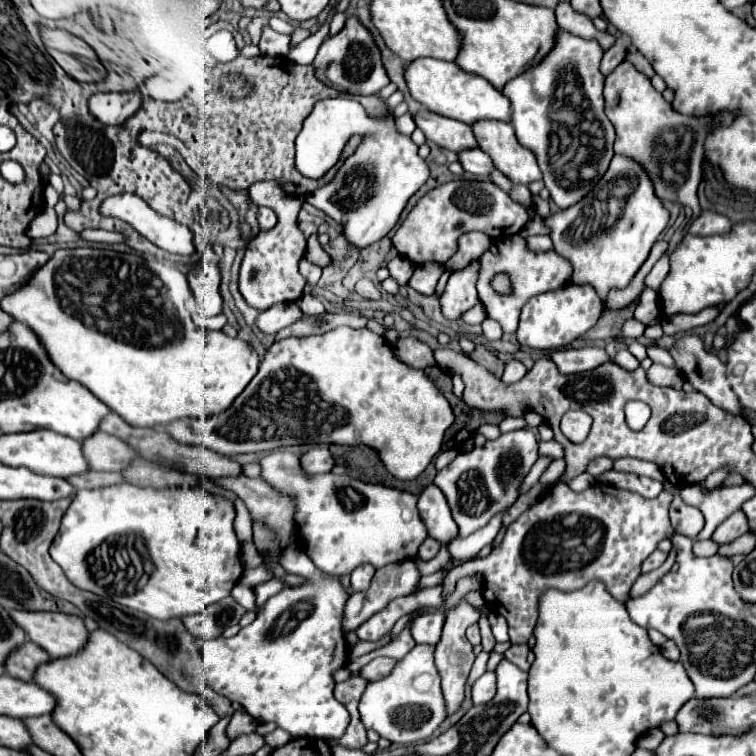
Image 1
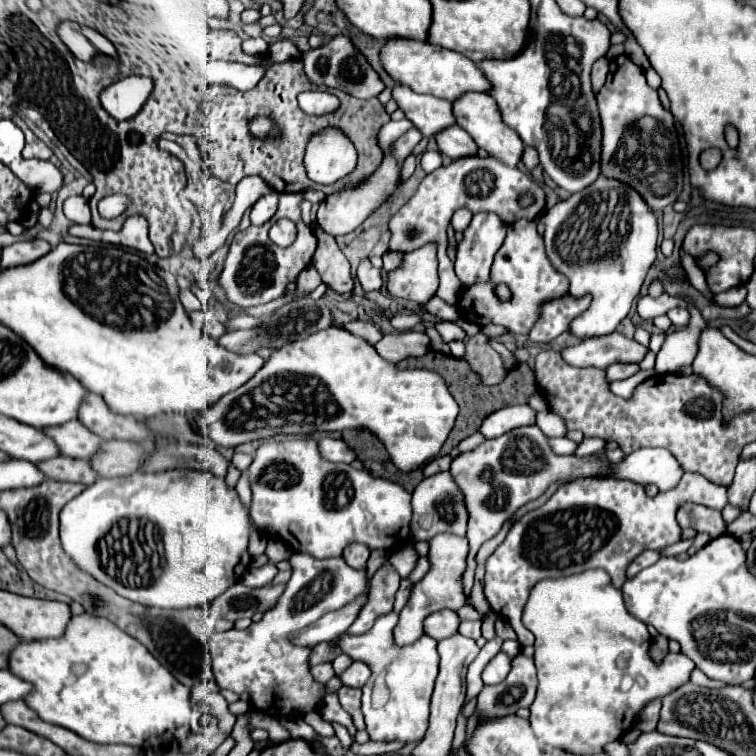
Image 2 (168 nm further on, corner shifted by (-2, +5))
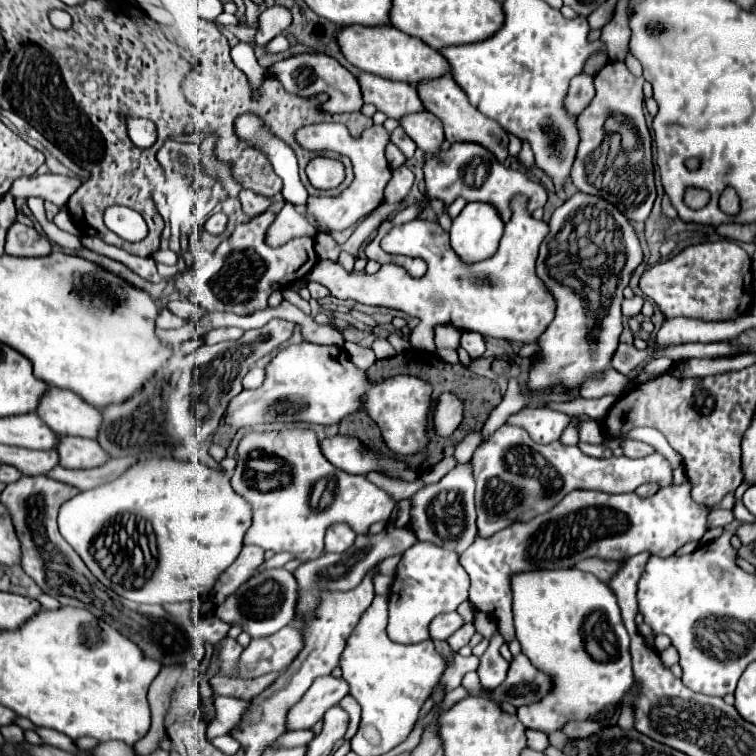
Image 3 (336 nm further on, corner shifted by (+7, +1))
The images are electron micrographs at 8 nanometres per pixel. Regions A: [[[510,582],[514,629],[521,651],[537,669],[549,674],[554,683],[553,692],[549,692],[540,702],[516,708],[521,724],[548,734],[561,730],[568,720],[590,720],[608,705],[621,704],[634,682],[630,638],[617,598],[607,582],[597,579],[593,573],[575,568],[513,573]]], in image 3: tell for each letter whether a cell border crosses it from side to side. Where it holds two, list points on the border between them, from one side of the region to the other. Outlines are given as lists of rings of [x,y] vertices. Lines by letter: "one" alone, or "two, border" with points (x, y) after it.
A: one

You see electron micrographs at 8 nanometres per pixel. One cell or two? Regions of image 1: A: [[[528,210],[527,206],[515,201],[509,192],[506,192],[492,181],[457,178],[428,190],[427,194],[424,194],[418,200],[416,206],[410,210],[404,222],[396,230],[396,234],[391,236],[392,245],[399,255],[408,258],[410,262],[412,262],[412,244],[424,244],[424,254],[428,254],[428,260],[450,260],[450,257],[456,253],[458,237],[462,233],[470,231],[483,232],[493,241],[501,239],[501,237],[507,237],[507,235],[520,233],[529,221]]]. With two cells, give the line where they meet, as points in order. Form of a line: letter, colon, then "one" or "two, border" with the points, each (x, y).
A: one

